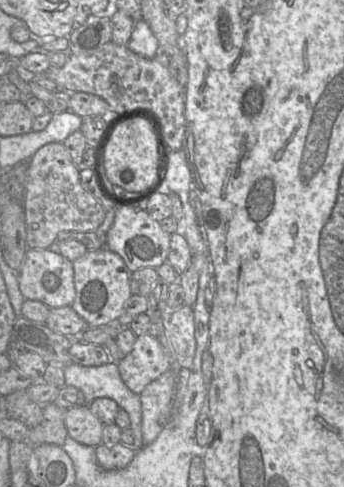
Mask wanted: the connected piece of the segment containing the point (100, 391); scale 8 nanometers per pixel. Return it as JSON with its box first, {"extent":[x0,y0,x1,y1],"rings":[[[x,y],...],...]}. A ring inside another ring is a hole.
{"extent":[64,361,143,451],"rings":[[[109,361],[102,366],[89,367],[71,362],[64,367],[64,376],[66,386],[82,391],[86,405],[96,398],[114,400],[119,408],[129,415],[130,429],[134,437],[133,450],[138,451],[143,447],[140,398],[122,381],[118,363]]]}

